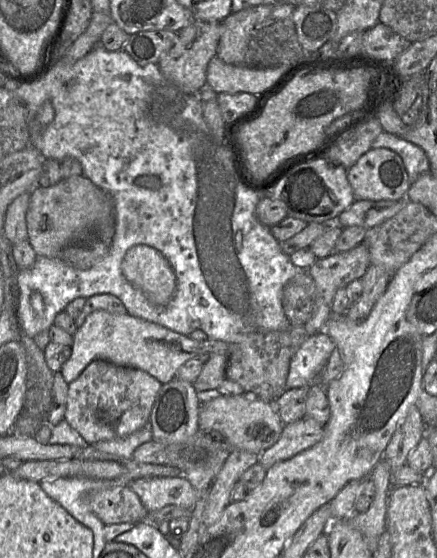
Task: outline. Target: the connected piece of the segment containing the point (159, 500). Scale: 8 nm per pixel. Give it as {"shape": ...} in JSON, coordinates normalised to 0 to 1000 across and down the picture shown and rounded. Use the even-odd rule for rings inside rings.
{"shape":[[[421,851],[327,855],[300,862],[293,871],[316,887],[339,919],[382,905],[442,912],[455,894],[455,882]]]}

